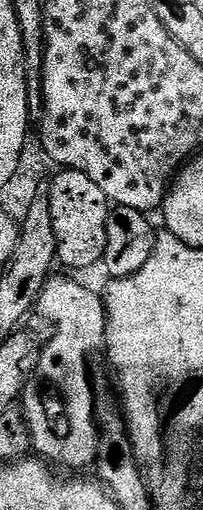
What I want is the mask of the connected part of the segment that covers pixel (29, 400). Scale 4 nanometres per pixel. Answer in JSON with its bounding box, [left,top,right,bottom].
[22,277,106,473]

